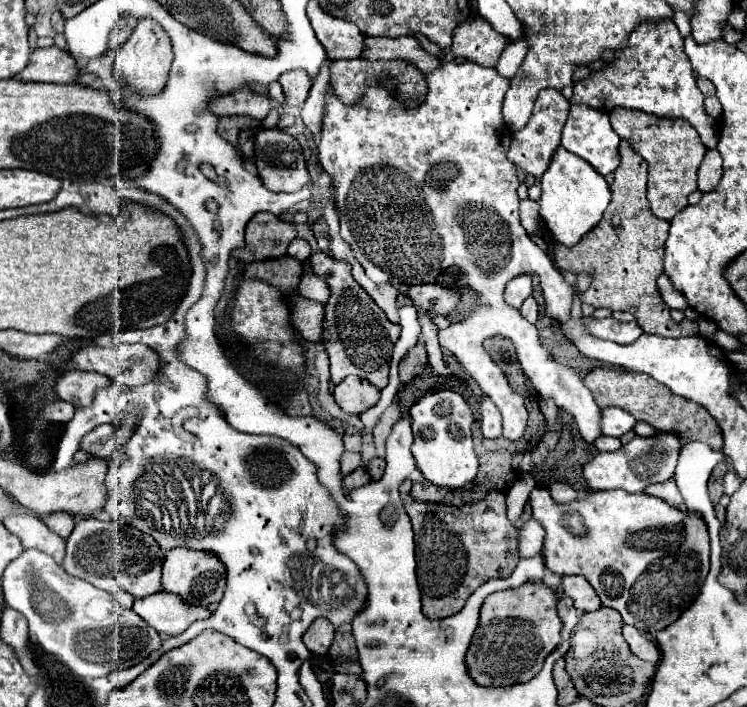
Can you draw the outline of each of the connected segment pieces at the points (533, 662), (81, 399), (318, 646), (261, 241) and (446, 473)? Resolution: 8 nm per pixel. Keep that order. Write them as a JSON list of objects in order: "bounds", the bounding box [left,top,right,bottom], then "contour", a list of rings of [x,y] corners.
[{"bounds":[466,583,560,687],"contour":[[[526,583],[510,591],[486,597],[480,609],[480,625],[466,653],[468,675],[482,687],[506,687],[526,683],[538,675],[548,653],[560,643],[560,619],[554,591],[546,585]]]},{"bounds":[54,371,110,407],"contour":[[[66,371],[58,377],[54,391],[62,401],[72,403],[74,407],[84,407],[84,405],[90,405],[94,399],[94,393],[106,385],[110,385],[110,381],[100,373]]]},{"bounds":[304,617,334,655],"contour":[[[318,617],[304,633],[304,645],[316,655],[326,655],[332,645],[332,639],[334,639],[334,627],[324,617]]]},{"bounds":[232,213,296,263],"contour":[[[258,213],[246,225],[246,243],[232,251],[244,263],[278,259],[286,255],[288,243],[296,237],[292,223],[282,221],[272,213]]]},{"bounds":[410,391,478,489],"contour":[[[438,391],[424,395],[410,409],[410,417],[414,431],[412,453],[422,475],[430,483],[450,489],[458,489],[470,483],[478,473],[478,457],[472,449],[472,433],[470,433],[474,415],[464,397],[454,391]]]}]

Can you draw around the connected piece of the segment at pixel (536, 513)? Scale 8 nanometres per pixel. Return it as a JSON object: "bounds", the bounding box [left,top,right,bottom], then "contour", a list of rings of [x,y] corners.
{"bounds":[530,487,710,631],"contour":[[[536,487],[530,493],[532,517],[544,527],[544,563],[552,573],[558,575],[582,575],[594,587],[604,607],[616,609],[624,623],[640,631],[660,631],[692,605],[700,587],[706,581],[710,569],[710,545],[708,529],[696,513],[684,513],[672,509],[662,499],[644,495],[644,493],[624,493],[614,491],[592,491],[584,499],[574,499],[570,503],[556,503],[550,497],[550,491]]]}

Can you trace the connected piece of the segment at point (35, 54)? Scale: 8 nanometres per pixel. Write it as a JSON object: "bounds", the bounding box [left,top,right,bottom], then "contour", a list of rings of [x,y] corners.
{"bounds":[18,47,78,83],"contour":[[[58,47],[50,49],[34,49],[30,53],[28,65],[18,79],[26,83],[74,83],[78,77],[78,65],[70,57],[68,51]]]}

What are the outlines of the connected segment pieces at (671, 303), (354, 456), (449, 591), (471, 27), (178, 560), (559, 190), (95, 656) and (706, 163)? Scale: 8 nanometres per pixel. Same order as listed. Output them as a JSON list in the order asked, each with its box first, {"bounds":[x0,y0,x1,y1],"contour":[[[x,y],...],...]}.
[{"bounds":[658,281,688,311],"contour":[[[660,281],[658,283],[658,287],[660,287],[660,293],[662,293],[662,299],[666,301],[666,305],[670,307],[670,309],[680,309],[680,311],[684,311],[686,307],[688,307],[688,303],[684,301],[684,297],[670,285],[670,281]]]},{"bounds":[340,451,360,475],"contour":[[[350,451],[342,453],[342,457],[340,457],[342,475],[348,475],[348,473],[352,473],[358,467],[360,467],[360,453],[350,453]]]},{"bounds":[400,479,520,619],"contour":[[[406,479],[400,485],[400,495],[412,517],[422,611],[430,619],[444,619],[458,613],[466,603],[466,597],[482,583],[512,575],[520,561],[518,529],[506,517],[506,497],[500,491],[492,491],[484,499],[462,507],[432,507],[432,503],[412,499],[410,485],[412,481]]]},{"bounds":[452,15,510,67],"contour":[[[480,15],[468,17],[452,33],[454,57],[478,63],[482,67],[496,67],[500,53],[510,43],[508,37],[494,31],[494,27]]]},{"bounds":[162,549,226,607],"contour":[[[170,549],[164,555],[164,569],[162,569],[162,591],[176,593],[182,597],[182,601],[188,601],[190,605],[202,605],[210,607],[216,605],[222,599],[226,587],[226,571],[222,563],[206,551],[192,551],[192,549]]]},{"bounds":[540,147,610,247],"contour":[[[564,147],[556,151],[550,167],[540,179],[540,217],[552,241],[574,247],[586,235],[586,217],[602,217],[604,209],[610,203],[610,187],[596,169],[592,169],[584,159],[568,153]]]},{"bounds":[2,549,162,679],"contour":[[[24,549],[8,563],[2,589],[6,605],[28,619],[30,639],[46,653],[56,655],[80,679],[96,679],[116,669],[128,669],[162,645],[156,629],[144,625],[132,609],[124,609],[108,591],[68,575],[40,549]]]},{"bounds":[698,149,722,191],"contour":[[[708,149],[698,169],[698,189],[712,191],[722,177],[722,157],[716,149]]]}]

